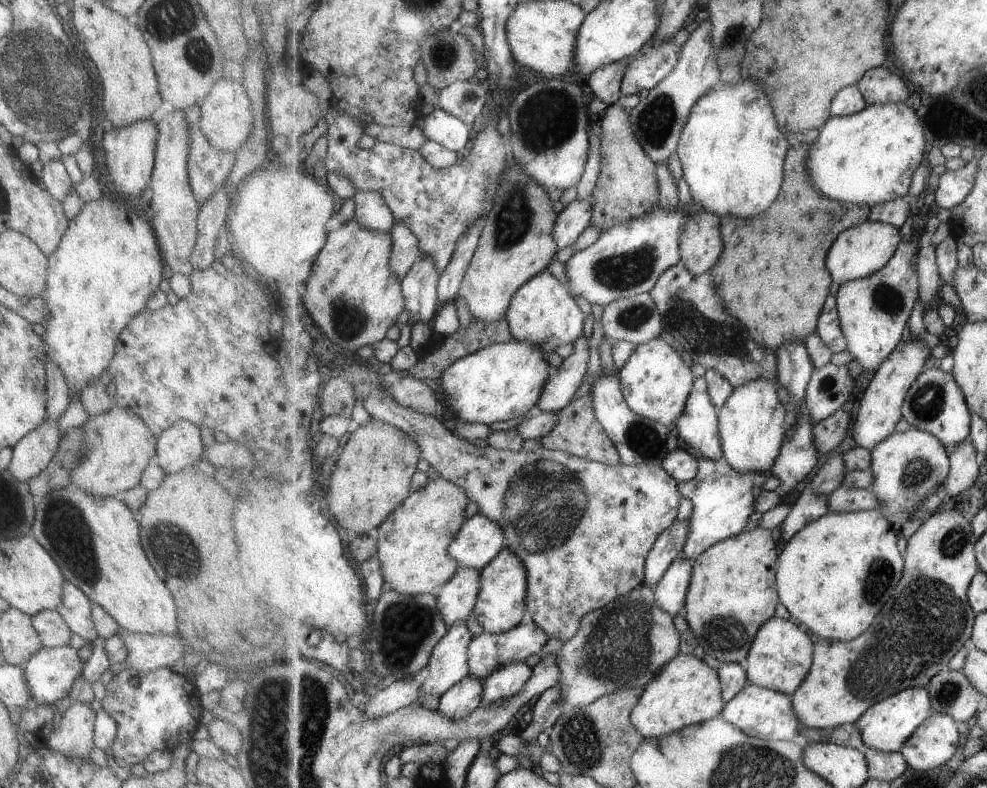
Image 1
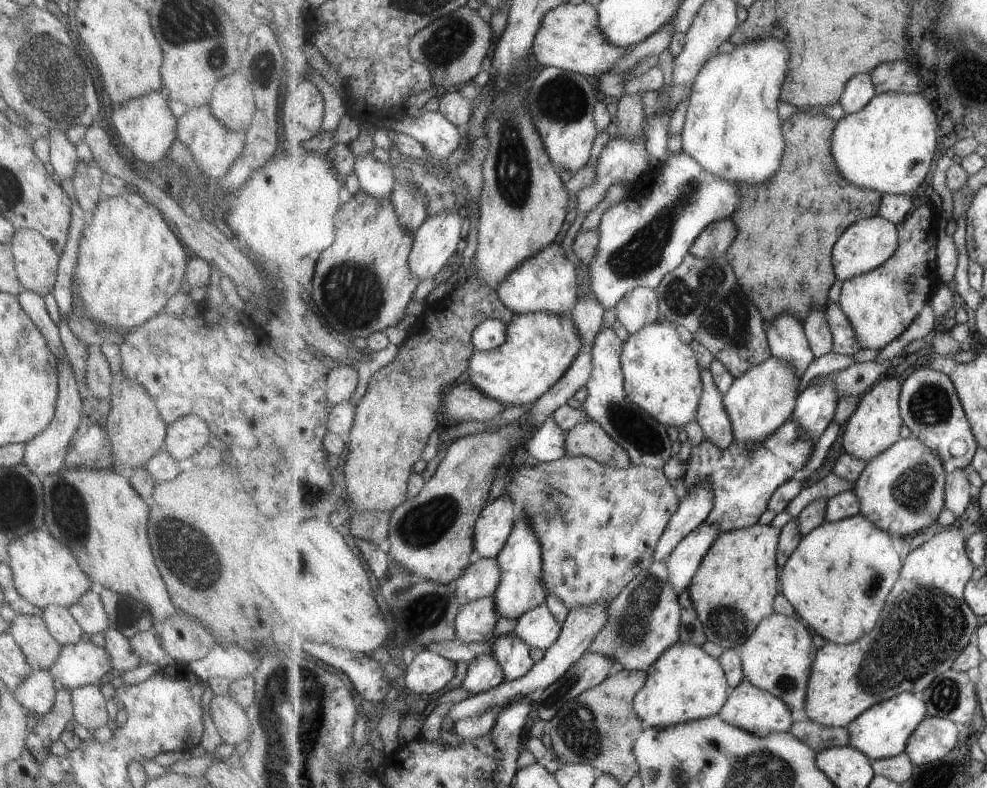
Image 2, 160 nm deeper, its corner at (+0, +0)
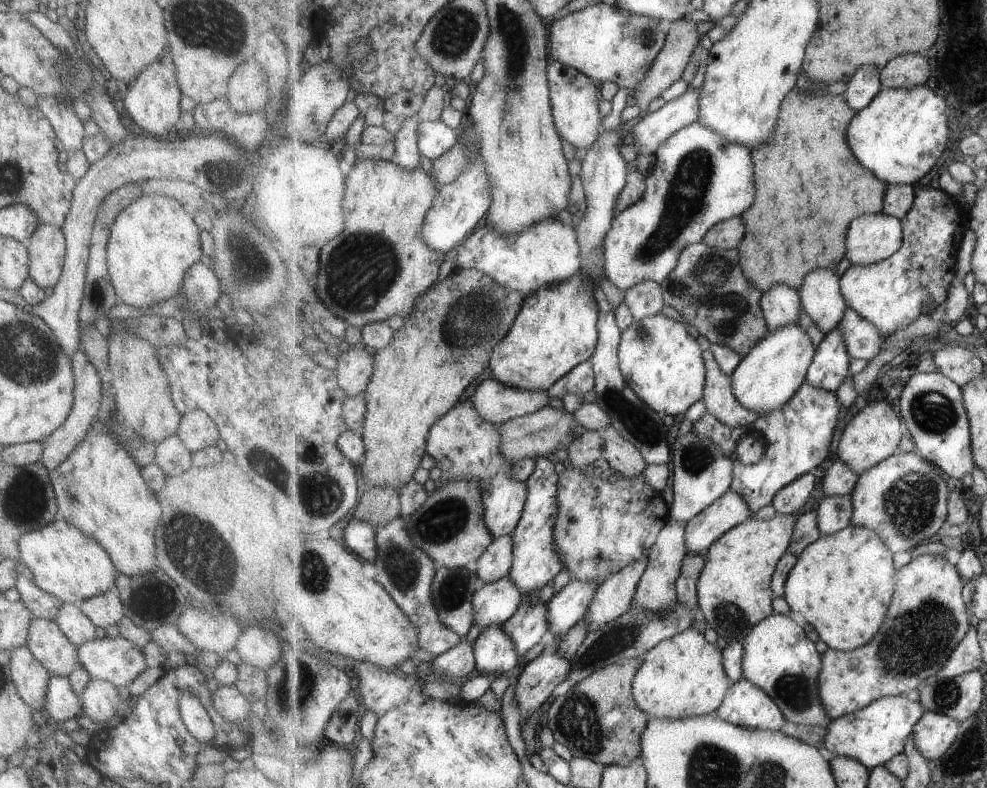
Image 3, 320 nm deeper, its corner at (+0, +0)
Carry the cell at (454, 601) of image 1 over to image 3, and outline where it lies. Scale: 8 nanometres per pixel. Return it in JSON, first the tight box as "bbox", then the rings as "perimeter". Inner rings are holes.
{"bbox":[475,536,514,585],"perimeter":[[[511,536],[494,540],[492,546],[476,563],[475,574],[479,576],[482,585],[507,576],[514,564],[514,545],[511,542]]]}

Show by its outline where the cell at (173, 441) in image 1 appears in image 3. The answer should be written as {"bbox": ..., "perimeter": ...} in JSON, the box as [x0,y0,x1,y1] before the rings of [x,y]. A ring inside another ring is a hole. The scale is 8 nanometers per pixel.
{"bbox":[175,411,219,453],"perimeter":[[[190,411],[181,415],[175,436],[181,440],[183,448],[190,453],[207,446],[214,446],[219,440],[215,424],[202,411]]]}

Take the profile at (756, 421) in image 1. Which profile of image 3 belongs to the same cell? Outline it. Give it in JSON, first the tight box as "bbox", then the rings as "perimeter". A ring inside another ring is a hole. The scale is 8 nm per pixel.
{"bbox":[733,324,815,416],"perimeter":[[[787,324],[775,330],[767,330],[767,336],[759,340],[751,352],[745,355],[743,361],[733,372],[733,393],[745,408],[763,416],[771,416],[771,412],[783,410],[785,404],[801,390],[806,383],[806,377],[815,359],[815,346],[811,336],[803,330],[801,324]]]}

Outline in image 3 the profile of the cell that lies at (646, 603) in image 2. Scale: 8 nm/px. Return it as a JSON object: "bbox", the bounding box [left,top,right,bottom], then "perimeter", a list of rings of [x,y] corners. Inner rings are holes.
{"bbox":[631,518,688,612],"perimeter":[[[669,518],[666,528],[663,528],[663,531],[659,534],[658,542],[651,550],[645,574],[637,584],[635,598],[631,602],[633,608],[647,608],[647,610],[653,610],[653,612],[661,612],[661,610],[667,610],[667,608],[671,608],[679,602],[676,584],[679,576],[682,576],[683,562],[688,556],[686,527],[687,524],[679,524],[677,520]]]}

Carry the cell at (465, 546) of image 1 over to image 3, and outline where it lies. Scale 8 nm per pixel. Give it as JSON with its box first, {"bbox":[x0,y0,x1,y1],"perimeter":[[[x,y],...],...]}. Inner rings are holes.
{"bbox":[427,399,527,540],"perimeter":[[[471,399],[457,404],[446,416],[431,428],[427,438],[427,450],[441,471],[436,484],[445,484],[447,480],[455,480],[463,474],[481,478],[484,512],[487,528],[491,530],[493,540],[512,536],[522,520],[526,509],[527,486],[521,482],[509,460],[499,452],[499,440],[501,440],[500,424],[483,418],[482,414]]]}

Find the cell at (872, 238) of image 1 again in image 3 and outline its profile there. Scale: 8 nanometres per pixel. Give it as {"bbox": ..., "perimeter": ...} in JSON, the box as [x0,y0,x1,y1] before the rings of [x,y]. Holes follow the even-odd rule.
{"bbox":[846,212,902,266],"perimeter":[[[885,212],[856,219],[847,232],[846,258],[853,266],[871,266],[894,256],[902,248],[902,220]]]}

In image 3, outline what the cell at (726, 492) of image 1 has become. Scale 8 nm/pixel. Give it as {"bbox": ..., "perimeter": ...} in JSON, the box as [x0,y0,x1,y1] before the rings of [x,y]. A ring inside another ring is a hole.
{"bbox":[692,382,841,514],"perimeter":[[[806,382],[801,390],[785,404],[783,410],[771,412],[771,416],[763,416],[749,426],[731,428],[723,424],[717,416],[706,412],[692,426],[692,431],[713,440],[715,446],[719,446],[731,460],[734,460],[734,483],[730,491],[743,496],[743,500],[750,505],[751,514],[754,514],[761,508],[772,505],[775,496],[783,488],[801,476],[811,473],[813,469],[819,468],[829,458],[839,414],[841,414],[841,402],[837,394],[823,388],[815,390],[813,384]],[[750,435],[763,438],[766,444],[766,455],[759,464],[747,466],[737,458],[736,451],[739,442]]]}

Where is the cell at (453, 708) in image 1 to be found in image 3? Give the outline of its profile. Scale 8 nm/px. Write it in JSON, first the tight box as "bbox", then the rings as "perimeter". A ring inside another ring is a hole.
{"bbox":[475,626,521,678],"perimeter":[[[489,626],[476,638],[475,660],[479,673],[492,678],[521,665],[515,644],[503,626]]]}

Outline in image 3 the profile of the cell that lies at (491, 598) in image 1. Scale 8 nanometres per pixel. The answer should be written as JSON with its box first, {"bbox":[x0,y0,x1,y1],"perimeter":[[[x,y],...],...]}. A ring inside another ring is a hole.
{"bbox":[510,457,563,597],"perimeter":[[[539,457],[533,473],[526,480],[526,509],[518,528],[511,536],[514,545],[514,564],[510,571],[524,597],[539,592],[563,570],[559,546],[555,544],[555,522],[559,515],[559,468],[560,465],[553,464],[549,458]]]}

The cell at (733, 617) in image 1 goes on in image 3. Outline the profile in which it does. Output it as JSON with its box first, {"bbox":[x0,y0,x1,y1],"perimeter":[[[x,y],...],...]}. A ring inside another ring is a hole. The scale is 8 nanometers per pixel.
{"bbox":[697,513,798,644],"perimeter":[[[776,513],[770,520],[750,518],[735,526],[708,551],[706,566],[697,584],[700,610],[707,627],[728,644],[747,639],[759,622],[773,615],[772,580],[779,560],[794,540],[798,516]]]}

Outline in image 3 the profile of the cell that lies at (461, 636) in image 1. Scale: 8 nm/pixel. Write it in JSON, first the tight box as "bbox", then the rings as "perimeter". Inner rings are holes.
{"bbox":[474,573,524,633],"perimeter":[[[511,573],[503,576],[501,580],[481,585],[478,592],[474,593],[475,626],[479,628],[481,633],[489,626],[503,626],[516,614],[524,598]]]}

